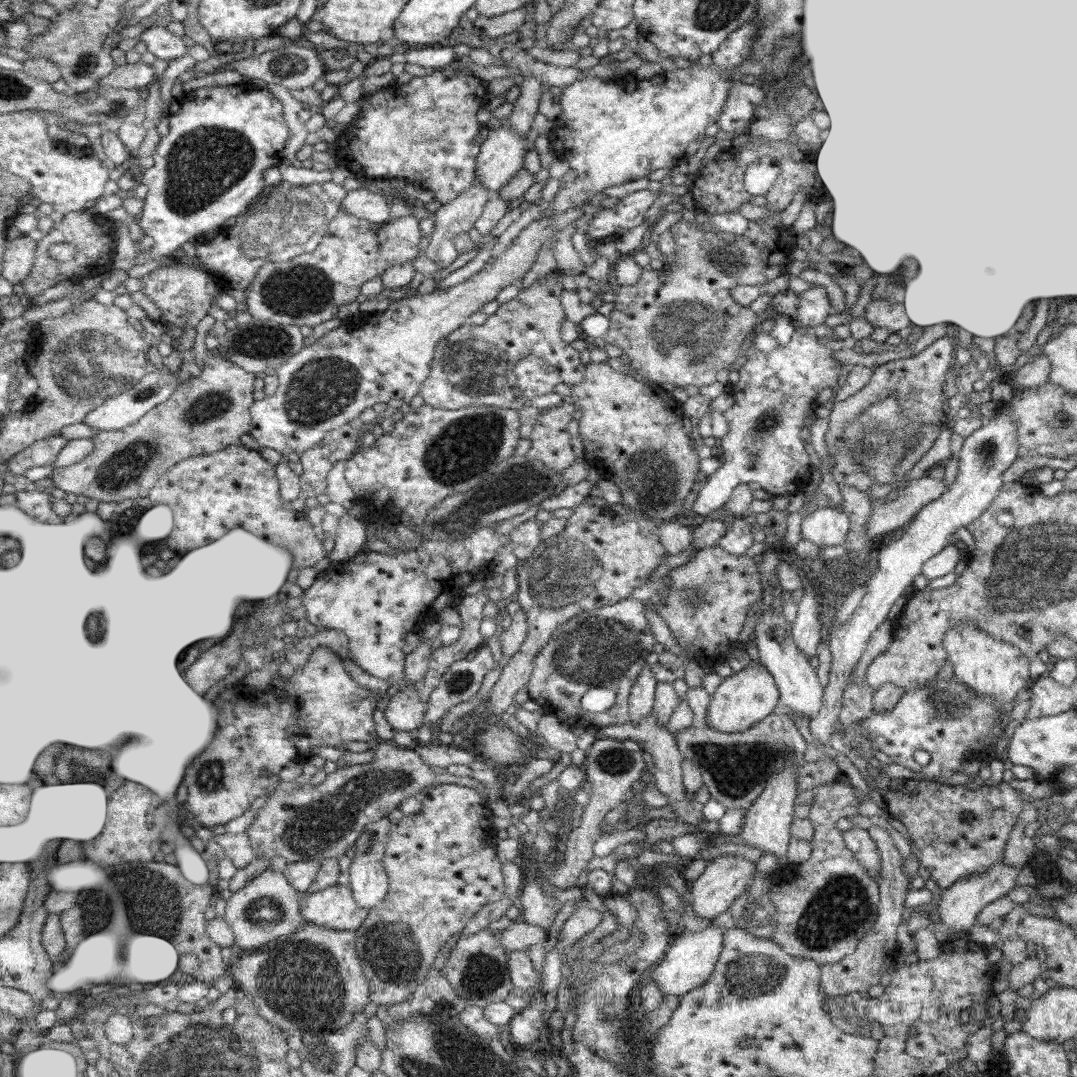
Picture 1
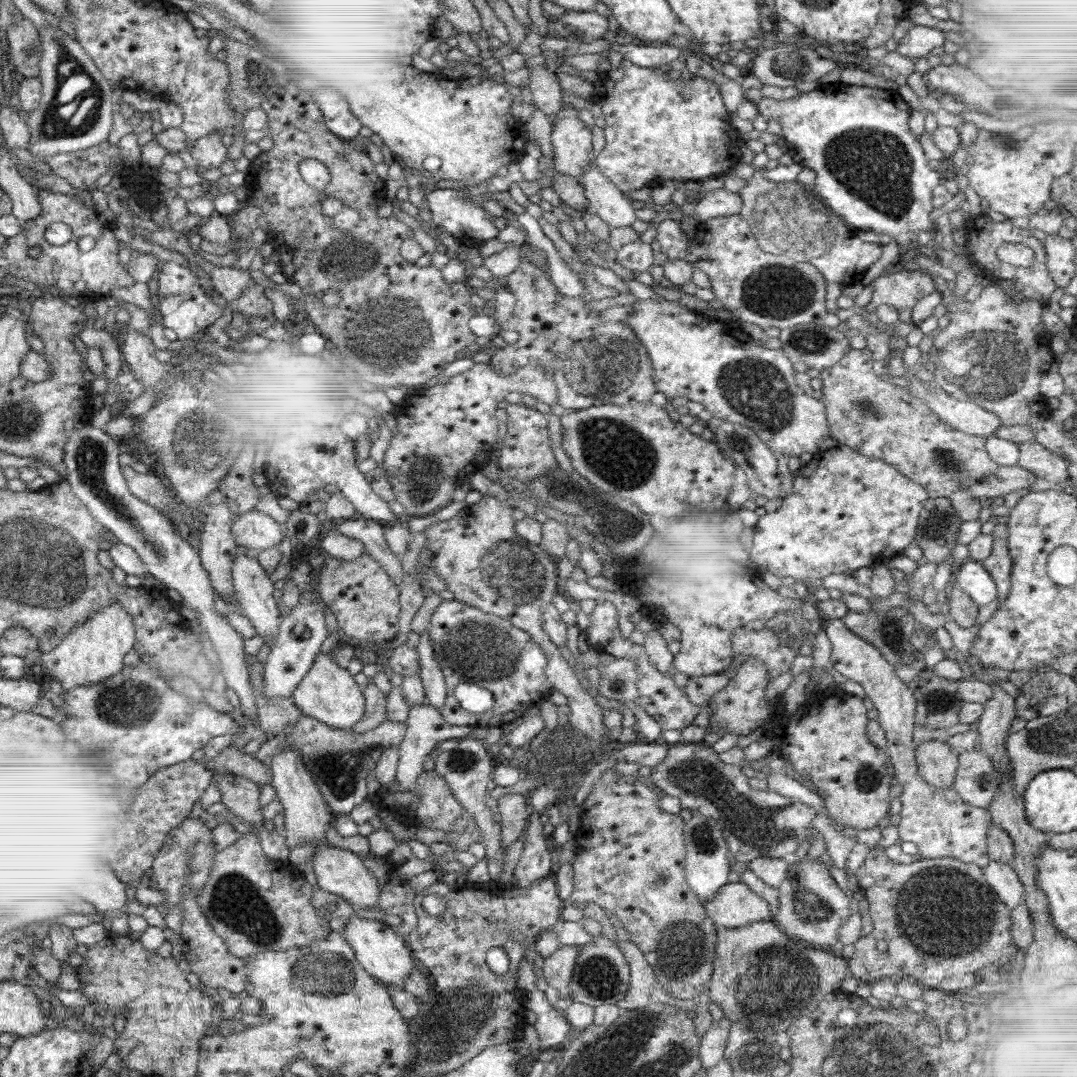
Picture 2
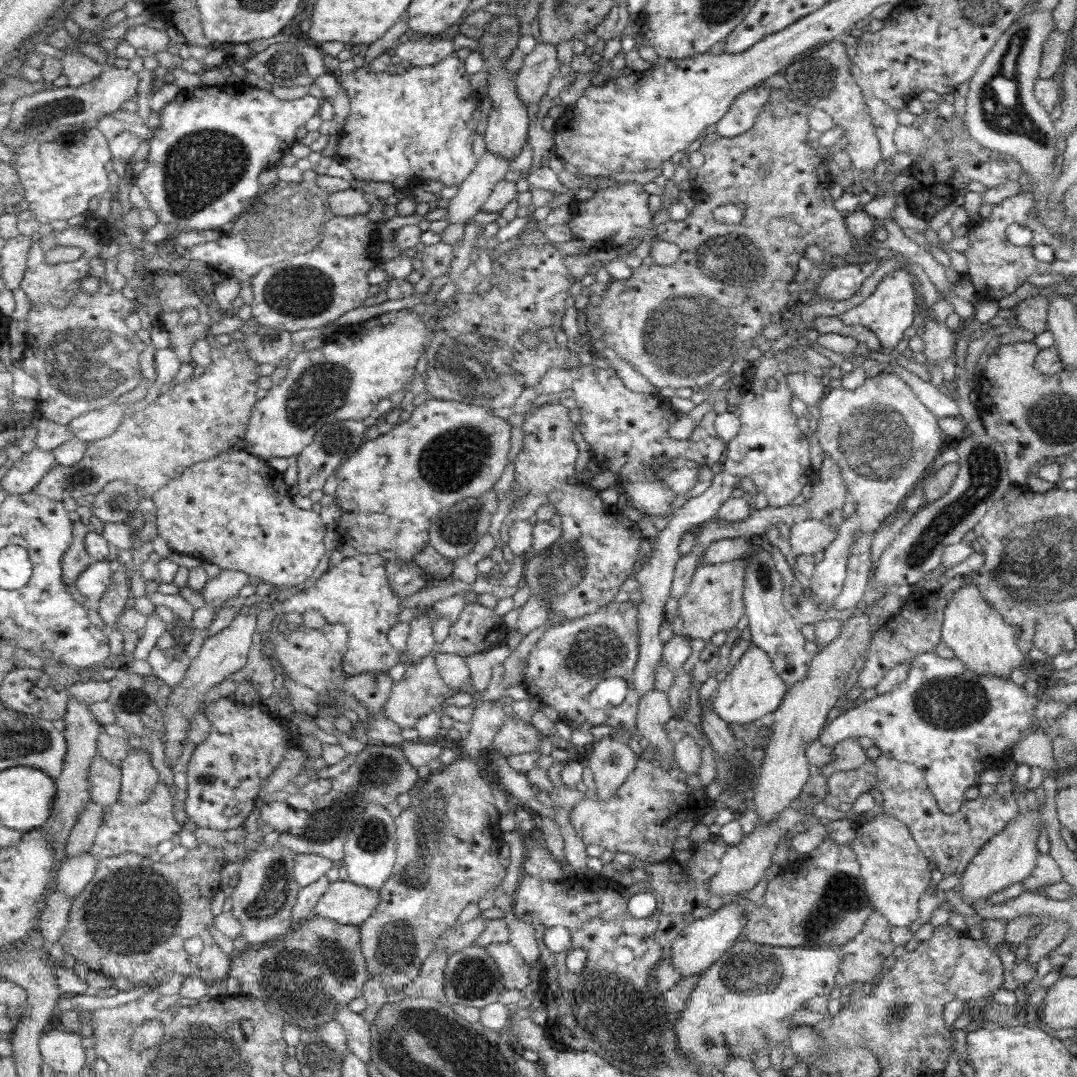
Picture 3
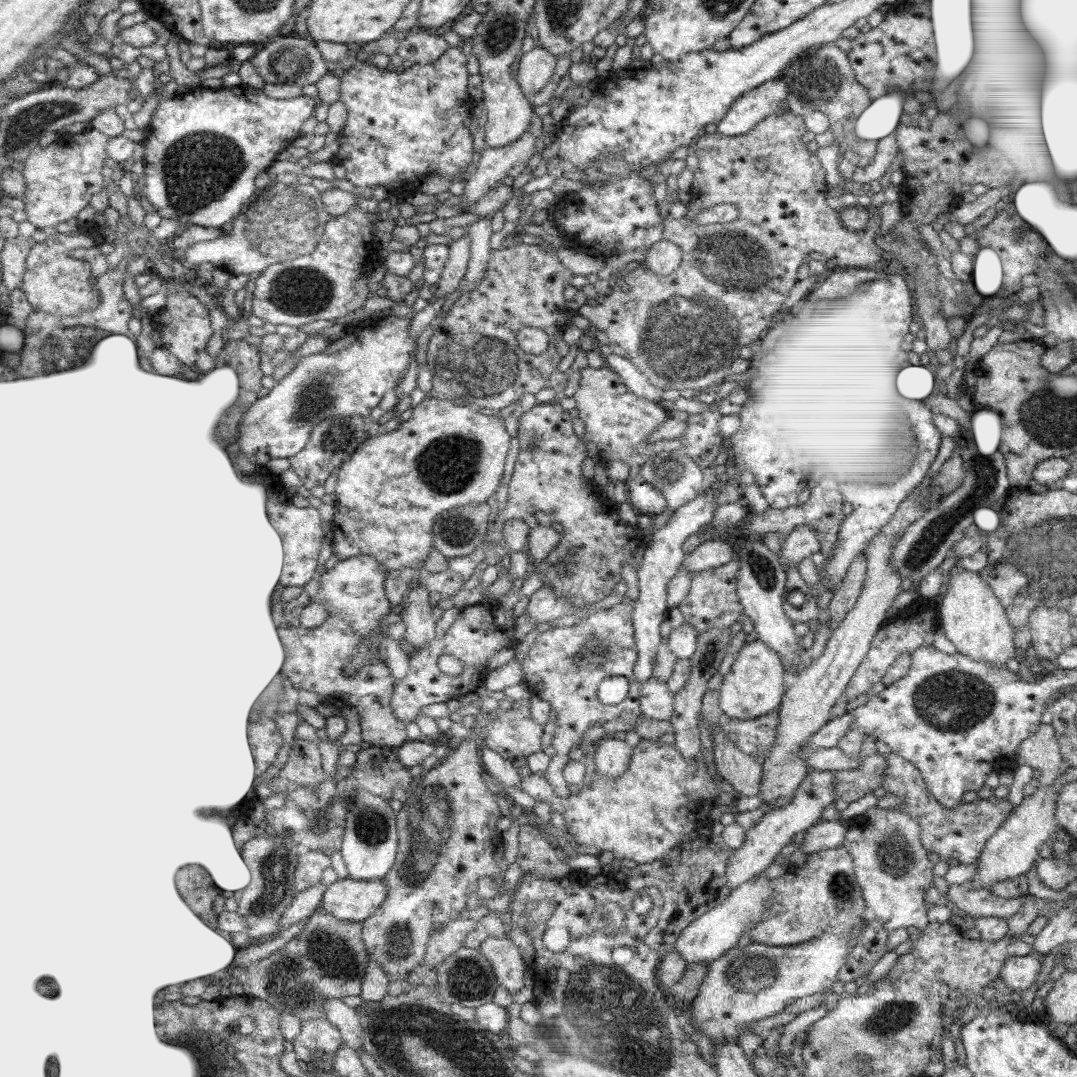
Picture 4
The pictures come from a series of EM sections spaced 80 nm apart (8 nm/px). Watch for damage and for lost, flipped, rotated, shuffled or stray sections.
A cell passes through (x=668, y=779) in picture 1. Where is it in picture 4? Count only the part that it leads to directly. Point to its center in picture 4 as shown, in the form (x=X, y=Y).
(x=656, y=699)

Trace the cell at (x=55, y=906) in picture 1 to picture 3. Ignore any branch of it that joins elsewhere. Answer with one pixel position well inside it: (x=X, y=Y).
(x=77, y=872)

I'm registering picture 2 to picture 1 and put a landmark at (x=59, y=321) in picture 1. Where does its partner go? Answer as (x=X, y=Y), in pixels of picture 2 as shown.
(x=1017, y=321)

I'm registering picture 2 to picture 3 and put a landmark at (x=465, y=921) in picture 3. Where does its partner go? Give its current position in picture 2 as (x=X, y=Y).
(x=611, y=921)

